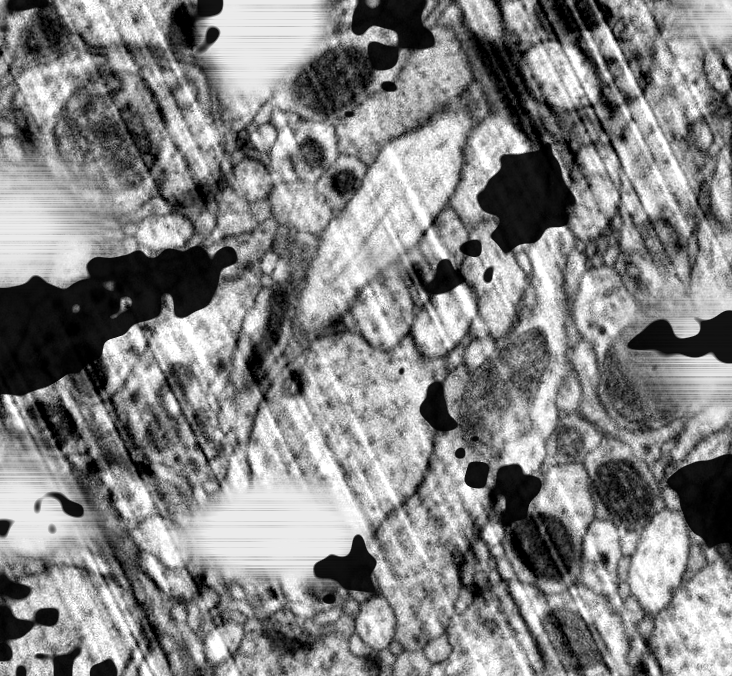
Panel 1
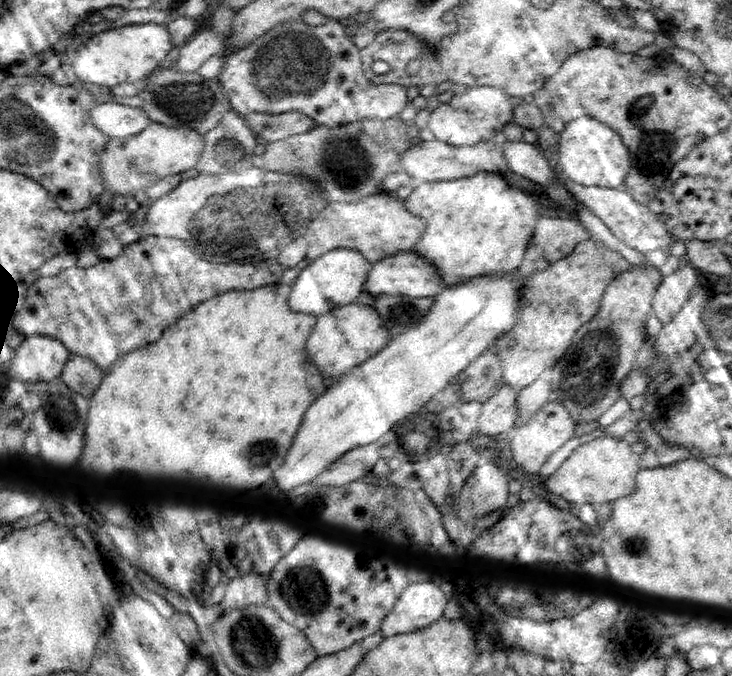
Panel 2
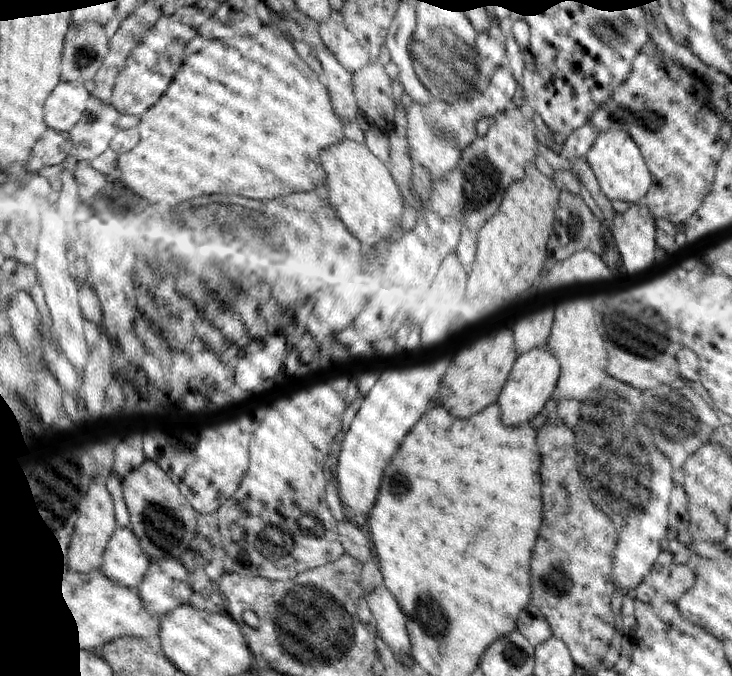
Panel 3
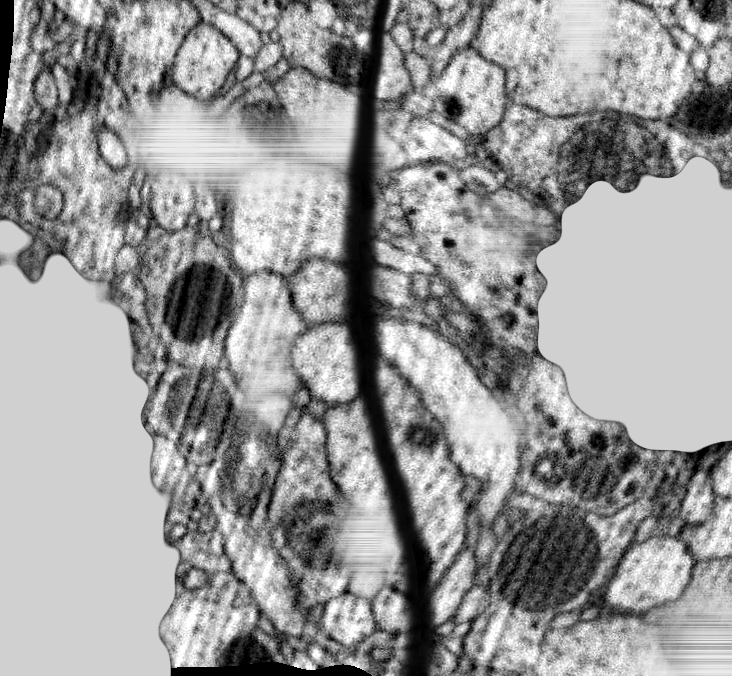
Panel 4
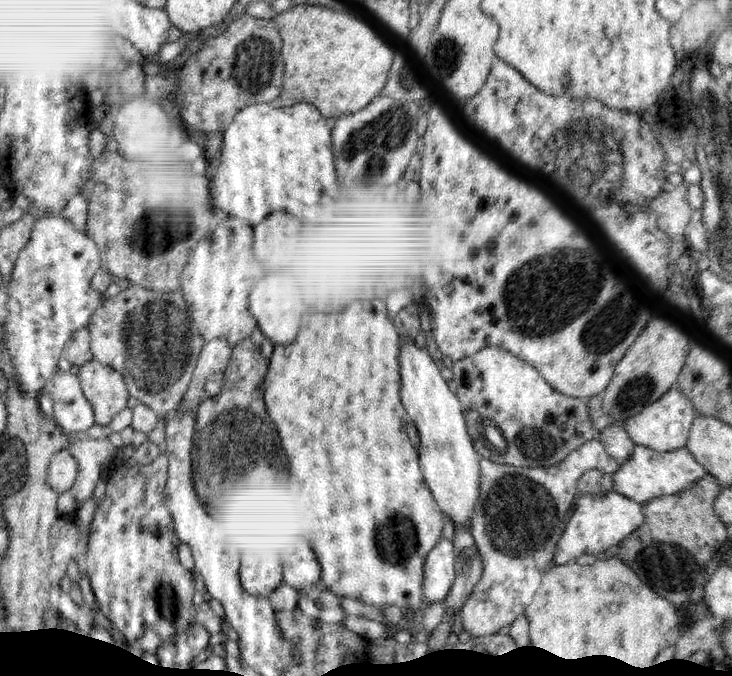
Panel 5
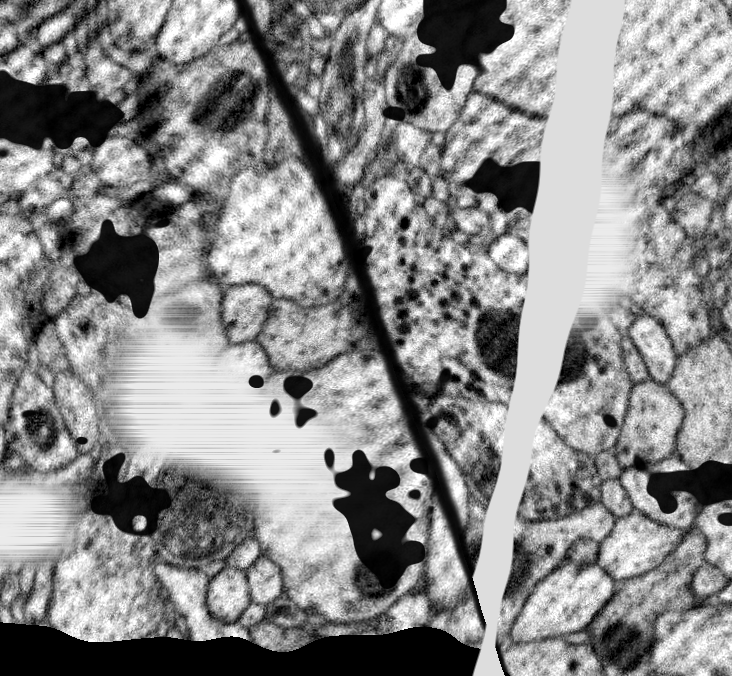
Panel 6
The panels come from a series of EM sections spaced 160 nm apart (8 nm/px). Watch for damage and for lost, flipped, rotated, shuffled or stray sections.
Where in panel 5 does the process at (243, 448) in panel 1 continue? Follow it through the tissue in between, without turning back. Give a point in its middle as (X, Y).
(439, 578)

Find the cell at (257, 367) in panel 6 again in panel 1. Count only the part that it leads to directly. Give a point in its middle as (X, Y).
(444, 319)

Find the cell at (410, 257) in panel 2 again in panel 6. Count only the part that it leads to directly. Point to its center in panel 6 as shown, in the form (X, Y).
(248, 308)

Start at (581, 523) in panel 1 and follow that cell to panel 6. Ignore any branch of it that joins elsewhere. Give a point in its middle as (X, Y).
(77, 402)

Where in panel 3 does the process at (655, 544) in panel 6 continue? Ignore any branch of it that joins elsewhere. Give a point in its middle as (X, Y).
(84, 610)

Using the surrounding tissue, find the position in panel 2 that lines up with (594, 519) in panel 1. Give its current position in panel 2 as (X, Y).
(148, 122)

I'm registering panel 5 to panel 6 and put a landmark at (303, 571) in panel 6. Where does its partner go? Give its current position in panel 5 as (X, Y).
(331, 549)

